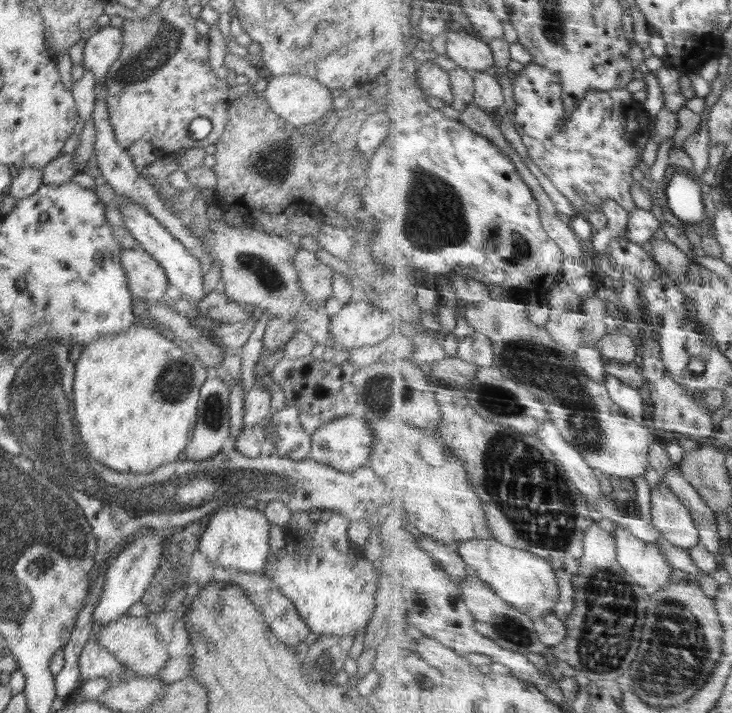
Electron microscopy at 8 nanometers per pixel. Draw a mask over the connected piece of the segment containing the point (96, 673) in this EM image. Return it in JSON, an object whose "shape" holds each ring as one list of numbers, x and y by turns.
{"shape":[[91,638,86,642,83,651,78,657,78,668,82,681,101,678,109,682,109,686,123,683,134,674,116,660,107,648,101,647,99,642]]}

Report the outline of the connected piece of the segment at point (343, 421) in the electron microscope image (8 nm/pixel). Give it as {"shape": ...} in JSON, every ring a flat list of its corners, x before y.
{"shape":[[356,412,322,424,311,436,311,449,308,457,342,472,354,472,357,468,368,466,373,442,374,437,366,419]]}

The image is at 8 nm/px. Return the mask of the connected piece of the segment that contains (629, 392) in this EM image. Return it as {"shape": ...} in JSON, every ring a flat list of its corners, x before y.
{"shape":[[608,374,604,384,608,387,614,402,617,402,630,417,646,420,649,415,645,412,644,398,640,389,626,384,620,377]]}

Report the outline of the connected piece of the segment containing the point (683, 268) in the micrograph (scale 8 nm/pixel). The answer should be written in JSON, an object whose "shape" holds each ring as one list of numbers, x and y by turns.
{"shape":[[656,237,652,238,651,244,653,245,653,254,660,266,664,267,674,280,685,281,693,264,687,252,672,241,665,241]]}

